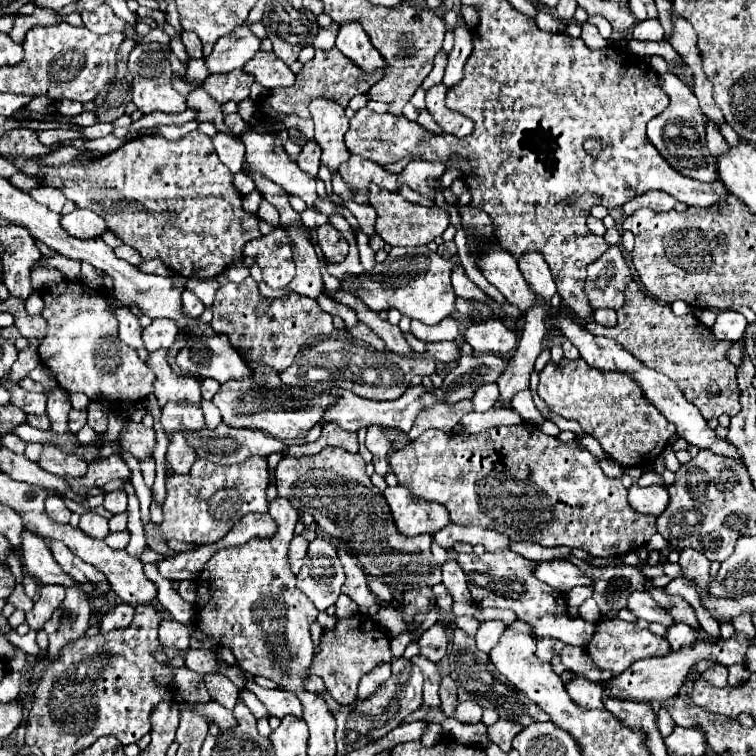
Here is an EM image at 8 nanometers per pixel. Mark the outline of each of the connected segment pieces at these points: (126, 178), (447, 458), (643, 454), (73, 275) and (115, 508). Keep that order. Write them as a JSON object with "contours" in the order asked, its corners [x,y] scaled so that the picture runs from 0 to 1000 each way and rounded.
{"contours":[[[[253,173],[237,187],[221,187],[210,179],[189,179],[165,187],[155,200],[128,208],[112,218],[86,216],[81,221],[57,221],[41,210],[20,213],[20,218],[41,234],[52,234],[57,245],[78,247],[102,274],[120,276],[139,290],[144,303],[168,324],[181,329],[187,340],[213,343],[224,356],[247,369],[279,369],[292,364],[303,348],[321,343],[321,327],[332,316],[348,313],[343,290],[319,271],[321,261],[308,245],[308,229],[290,213],[274,179]]],[[[689,560],[689,562],[676,562],[676,565],[665,565],[663,562],[663,565],[652,565],[652,567],[631,573],[631,575],[620,575],[620,573],[599,575],[599,573],[586,573],[586,570],[578,570],[578,567],[567,567],[554,581],[549,581],[546,589],[541,589],[536,594],[528,594],[528,597],[520,597],[517,604],[515,604],[515,612],[517,612],[517,620],[525,628],[530,642],[541,644],[557,660],[578,663],[578,665],[589,668],[594,673],[594,681],[597,681],[599,692],[655,700],[655,702],[671,708],[676,716],[708,716],[708,710],[713,708],[713,718],[721,721],[721,724],[750,721],[750,724],[774,726],[786,737],[819,737],[827,734],[829,729],[837,729],[837,726],[853,721],[861,713],[861,708],[869,702],[866,700],[866,684],[864,681],[853,681],[853,679],[843,679],[840,673],[835,673],[835,668],[829,665],[829,647],[821,642],[821,634],[803,631],[798,626],[798,620],[792,618],[792,610],[790,610],[790,604],[784,599],[779,599],[776,594],[766,591],[763,583],[745,586],[739,578],[721,575],[710,562],[702,562],[702,560]]],[[[742,475],[739,480],[726,478],[721,488],[713,493],[713,499],[716,499],[713,525],[737,549],[763,557],[774,567],[774,573],[787,578],[795,586],[798,597],[821,618],[845,618],[864,612],[877,599],[885,578],[893,573],[890,560],[880,557],[880,552],[874,552],[874,546],[869,546],[869,541],[864,541],[864,536],[858,536],[853,525],[848,525],[848,515],[843,515],[843,507],[827,493],[800,493],[795,488],[784,488],[782,483],[774,483],[771,475],[763,478]]],[[[70,337],[70,340],[54,340],[54,345],[49,345],[46,351],[65,351],[65,353],[73,353],[78,351],[83,358],[86,358],[86,366],[97,374],[107,374],[107,361],[104,361],[104,345],[94,345],[83,337]]],[[[147,649],[147,652],[139,652],[139,663],[136,663],[136,671],[147,679],[163,679],[168,673],[168,652],[165,649]]]]}

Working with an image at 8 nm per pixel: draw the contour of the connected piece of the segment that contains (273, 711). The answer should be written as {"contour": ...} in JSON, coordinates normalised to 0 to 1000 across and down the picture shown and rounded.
{"contour":[[[327,901],[327,911],[335,914],[348,927],[356,946],[361,946],[361,948],[372,951],[382,943],[393,946],[393,948],[401,946],[401,935],[398,935],[396,925],[388,917],[377,914],[377,911],[348,911],[337,901]]]}

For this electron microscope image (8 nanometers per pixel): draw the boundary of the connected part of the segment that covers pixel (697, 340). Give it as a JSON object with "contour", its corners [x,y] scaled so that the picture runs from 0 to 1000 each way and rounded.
{"contour":[[[835,372],[827,382],[827,403],[816,411],[816,430],[798,433],[787,425],[776,425],[774,438],[784,443],[798,443],[813,448],[824,456],[837,472],[843,472],[853,485],[866,488],[896,507],[896,512],[922,536],[927,549],[938,554],[948,554],[954,549],[975,549],[980,544],[978,515],[975,515],[975,493],[970,480],[959,472],[964,467],[964,451],[948,451],[938,433],[925,427],[919,419],[896,419],[885,403],[869,401],[869,396],[858,393],[848,380]]]}

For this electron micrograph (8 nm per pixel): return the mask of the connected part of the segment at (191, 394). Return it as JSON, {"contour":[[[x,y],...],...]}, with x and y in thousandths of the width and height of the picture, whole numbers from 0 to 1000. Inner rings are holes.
{"contour":[[[218,462],[208,464],[208,467],[197,467],[194,472],[194,483],[197,488],[202,488],[205,493],[205,525],[210,528],[210,536],[216,538],[221,530],[231,530],[231,533],[253,533],[266,538],[266,509],[258,499],[239,499],[234,496],[224,478],[221,478],[221,467]]]}

